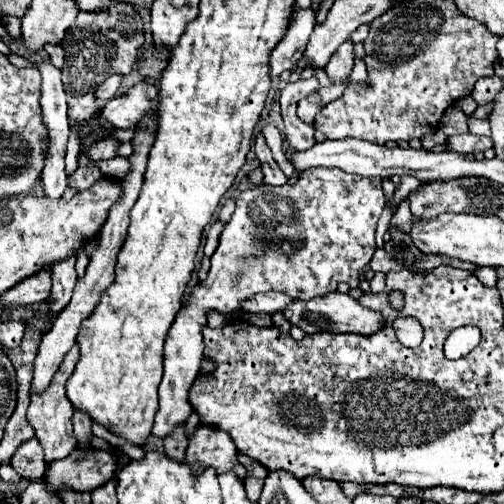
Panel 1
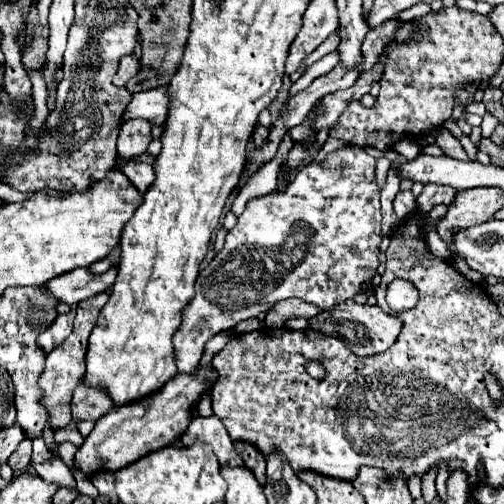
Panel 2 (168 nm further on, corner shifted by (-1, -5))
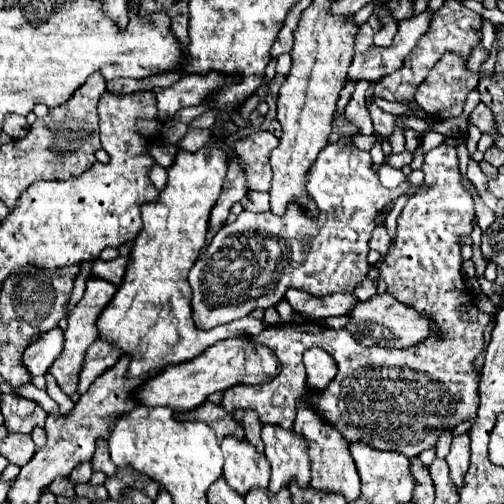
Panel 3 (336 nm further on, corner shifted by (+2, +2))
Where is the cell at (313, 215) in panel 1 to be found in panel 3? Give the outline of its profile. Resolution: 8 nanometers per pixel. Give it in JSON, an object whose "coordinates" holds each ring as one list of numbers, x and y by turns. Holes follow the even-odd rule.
{"coordinates":[[342,138,340,142,328,144,328,146,318,154,316,164,314,164,312,170,308,172,308,192,310,192,310,196,314,198,314,202,318,204,318,208,320,208,318,218,306,216,306,212,304,212,298,204,292,204,292,206,288,206,288,212,286,212,284,216,274,216,272,212,252,214,252,212,244,210,244,212,238,216,238,220,236,220,234,224,226,224,226,226,222,226,222,228,218,230,218,234,216,234,214,240,210,242,208,250,204,252,204,256,200,256,200,258,196,260,196,264,192,266,190,278,188,278,188,280,190,280,190,286,192,286,192,294,194,294,194,296,192,296,192,316,194,316,194,322,196,322,196,326,198,326,200,330,210,330,210,328,214,328,214,326,218,326,218,324,226,324,226,322,232,322,232,320,236,320,236,318,248,316,252,308,270,308,270,306,276,306,276,304,284,298,288,286,300,288,300,290,304,290,304,292,308,292,308,294,312,294,312,296,328,296,328,294,334,294,334,292,352,292,352,290,356,288,356,284,360,284,360,282,366,278,368,266,370,266,368,260,366,260,366,256,368,256,368,252,370,252,368,240,370,240,370,234,372,234,372,230,374,230,374,226,376,226,376,222,374,222,376,214,378,214,388,202,392,202,394,198,404,196,406,192,408,192,408,196,416,194,416,192,422,188,422,184,420,184,420,186,412,186,412,184,406,180,402,186,398,186,398,188,394,188,394,190,384,188,384,186,380,184,380,180,378,180,378,174,372,170,372,158,370,158,370,154,368,154,368,152,362,152,362,150,356,150,356,148,352,148,352,146,350,146,350,148,344,148,344,146,342,146,344,140,348,140,348,138]]}

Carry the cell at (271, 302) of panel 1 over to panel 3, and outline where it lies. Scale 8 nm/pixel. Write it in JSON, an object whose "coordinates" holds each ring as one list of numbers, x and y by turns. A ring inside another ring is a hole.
{"coordinates":[[298,288,286,290,286,300,294,310,304,314,306,318,330,318,330,316,344,316,352,312,352,304,356,304,354,294,336,294,336,296,308,296]]}

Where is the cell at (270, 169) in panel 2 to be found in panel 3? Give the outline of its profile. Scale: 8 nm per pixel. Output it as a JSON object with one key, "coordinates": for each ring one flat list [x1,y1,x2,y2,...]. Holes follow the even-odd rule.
{"coordinates":[[248,192,248,196,244,196,244,208,250,210,250,212,264,212,264,210,270,210,270,204,268,204,268,194,262,194,262,192]]}

